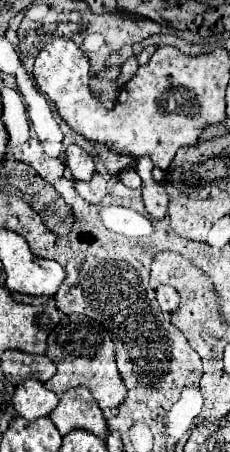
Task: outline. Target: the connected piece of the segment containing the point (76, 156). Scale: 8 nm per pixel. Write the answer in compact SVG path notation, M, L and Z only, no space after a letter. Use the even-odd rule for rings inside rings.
M70 145L66 151L66 165L76 181L90 181L94 173L92 157L78 145Z

